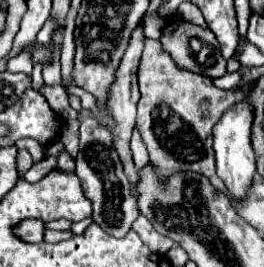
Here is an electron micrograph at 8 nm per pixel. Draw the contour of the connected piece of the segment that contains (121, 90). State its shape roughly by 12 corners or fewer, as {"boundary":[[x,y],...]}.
{"boundary":[[144,24],[132,32],[116,70],[108,106],[114,146],[132,186],[138,170],[130,154],[136,124],[138,64]]}

